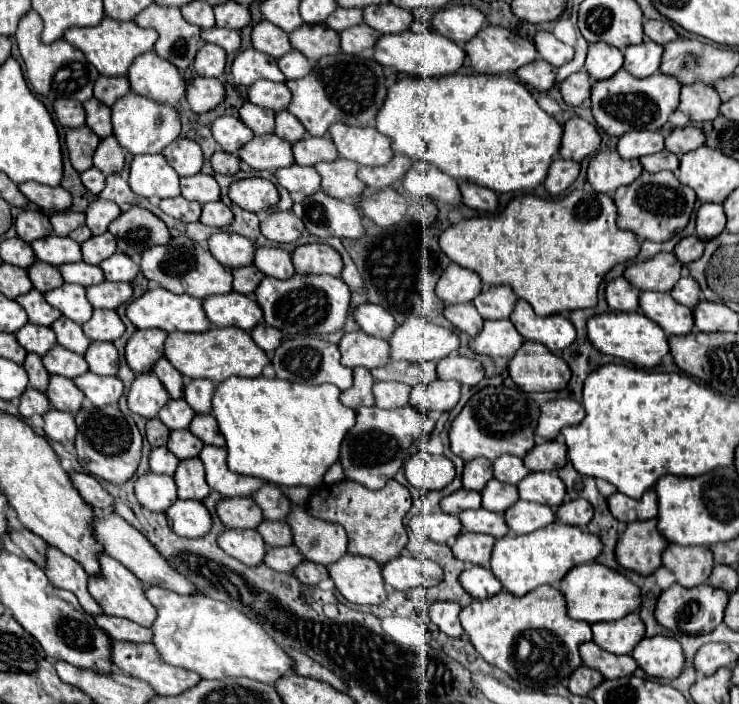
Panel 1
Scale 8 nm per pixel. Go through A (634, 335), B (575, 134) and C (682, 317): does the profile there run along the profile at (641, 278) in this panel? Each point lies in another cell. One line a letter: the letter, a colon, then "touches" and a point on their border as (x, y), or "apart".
A: apart
B: apart
C: touches (655, 291)

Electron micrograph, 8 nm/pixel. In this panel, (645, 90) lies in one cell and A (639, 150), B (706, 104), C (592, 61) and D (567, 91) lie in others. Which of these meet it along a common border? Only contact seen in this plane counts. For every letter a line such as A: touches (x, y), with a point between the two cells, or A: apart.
A: touches (639, 129)
B: touches (679, 96)
C: touches (607, 77)
D: touches (588, 92)

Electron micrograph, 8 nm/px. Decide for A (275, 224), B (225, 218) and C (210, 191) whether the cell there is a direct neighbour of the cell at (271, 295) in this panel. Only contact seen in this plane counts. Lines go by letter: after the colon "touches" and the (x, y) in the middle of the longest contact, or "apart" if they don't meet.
A: apart
B: apart
C: apart

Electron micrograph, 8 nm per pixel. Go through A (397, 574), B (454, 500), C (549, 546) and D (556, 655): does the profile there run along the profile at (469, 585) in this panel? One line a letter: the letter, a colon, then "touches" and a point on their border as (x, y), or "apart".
A: apart
B: apart
C: touches (496, 577)
D: touches (487, 597)

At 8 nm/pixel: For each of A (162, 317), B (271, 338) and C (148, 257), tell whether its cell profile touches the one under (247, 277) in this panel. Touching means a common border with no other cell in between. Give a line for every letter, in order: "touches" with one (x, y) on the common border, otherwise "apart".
A: apart
B: apart
C: touches (232, 279)

